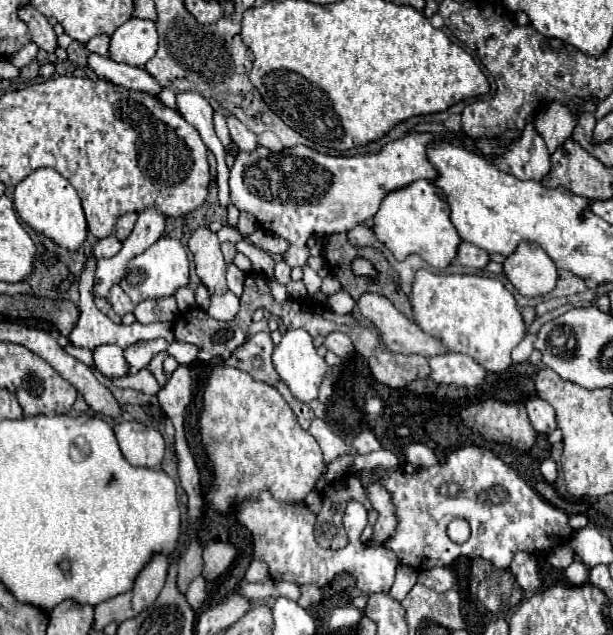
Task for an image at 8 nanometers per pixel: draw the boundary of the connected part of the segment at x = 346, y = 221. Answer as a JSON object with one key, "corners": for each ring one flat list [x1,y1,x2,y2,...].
{"corners":[[410,133,382,147,380,153,354,157,322,155,304,145,286,149,286,157,284,153,270,153,264,147,254,153,238,153,230,171,230,201,240,211,252,213,262,229,290,241,290,251,284,255,286,263,290,267,304,267,310,257,306,249,306,239,310,235,322,233,322,227,328,227,326,235,334,231,348,233,356,225,372,219,388,193,408,187,418,179,436,179,438,173,428,161,426,149,430,143,438,141,466,147,464,137]]}

